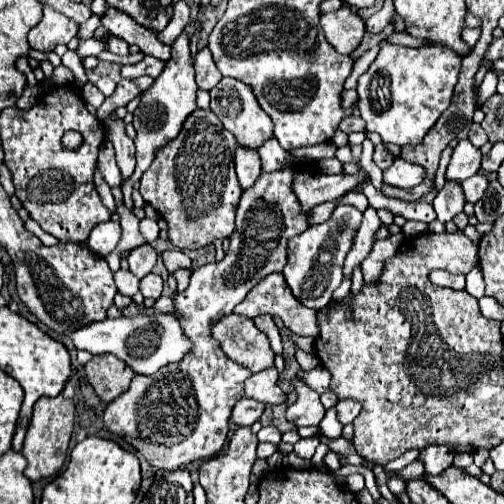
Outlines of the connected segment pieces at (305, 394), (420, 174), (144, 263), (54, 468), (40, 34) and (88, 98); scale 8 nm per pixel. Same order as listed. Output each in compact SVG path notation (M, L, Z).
M296 381L298 401L286 409L286 419L294 425L318 425L324 417L324 407L320 403L320 395L306 387L302 381Z
M394 159L392 167L384 171L384 183L394 185L394 187L416 187L424 179L424 169L416 167L404 159Z
M148 243L142 245L142 247L132 249L130 255L126 257L126 261L128 261L128 265L130 265L130 271L132 271L138 279L146 277L146 275L152 271L152 267L156 265L156 259L158 259L158 253L156 253L156 249L154 249L152 245L148 245Z
M62 395L58 397L44 397L34 405L34 413L32 413L32 421L30 427L26 431L24 437L24 445L22 445L22 455L28 461L28 467L24 469L24 475L34 483L40 479L46 479L50 475L56 475L64 461L66 461L66 451L68 451L68 443L70 443L70 435L74 429L74 417L76 417L76 409L74 403L68 399L64 399Z
M44 5L44 17L28 33L28 43L32 49L54 51L54 47L60 43L68 45L70 39L76 35L76 31L78 31L78 25L72 19L54 11L50 5Z
M87 83L83 86L82 97L87 103L91 104L95 108L100 107L105 99L105 96L93 83Z

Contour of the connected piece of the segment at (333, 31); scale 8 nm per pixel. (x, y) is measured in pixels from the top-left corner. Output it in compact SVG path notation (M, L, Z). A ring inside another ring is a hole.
M340 7L334 13L324 13L320 17L320 29L324 31L326 41L342 55L350 55L364 37L364 21L348 7Z

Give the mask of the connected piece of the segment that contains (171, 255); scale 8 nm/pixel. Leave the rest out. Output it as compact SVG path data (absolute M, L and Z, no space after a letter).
M164 251L162 259L164 259L164 265L170 273L174 273L178 269L190 269L192 267L190 257L186 257L182 251Z

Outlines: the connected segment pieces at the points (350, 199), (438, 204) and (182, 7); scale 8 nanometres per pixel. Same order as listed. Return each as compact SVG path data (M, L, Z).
M354 191L346 193L346 195L342 197L342 201L340 201L340 203L350 203L350 205L356 205L362 213L368 209L368 201L366 201L366 197L364 197L362 193L354 193Z
M446 183L444 189L434 199L434 209L436 209L438 221L442 221L442 223L452 221L464 209L462 187L458 183Z
M185 2L174 4L174 13L167 27L158 34L161 34L161 42L171 45L181 34L190 18L190 8Z

